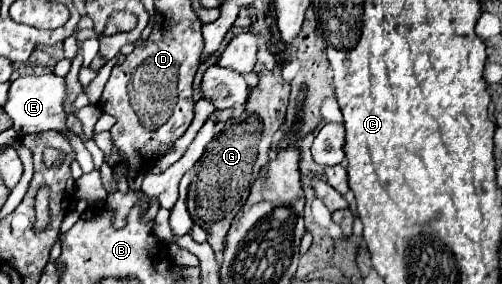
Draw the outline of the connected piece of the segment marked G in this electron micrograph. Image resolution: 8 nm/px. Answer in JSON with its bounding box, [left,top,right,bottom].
[189,52,289,256]

